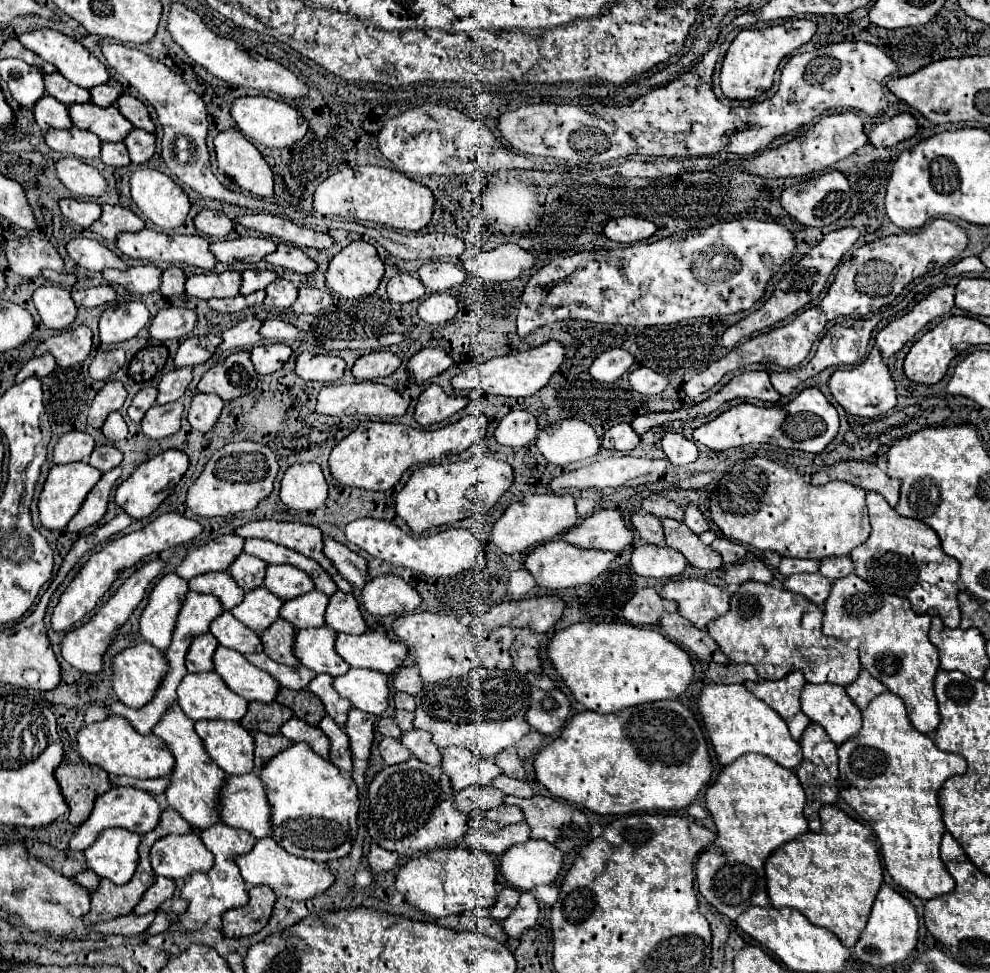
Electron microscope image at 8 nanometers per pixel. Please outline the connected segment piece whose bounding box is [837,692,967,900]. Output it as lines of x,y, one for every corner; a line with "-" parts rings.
891,692
875,696
869,702
869,706
861,710
861,714
863,714
863,726
859,734
837,748
839,778
845,784
841,788
841,796
877,834
877,840
881,842
881,856
885,868
895,880
895,884
899,884
901,888
913,892
923,900
949,894
955,888
955,880
949,876
939,858
939,844
945,828
937,796
945,778
965,774
967,762
963,760
961,754
941,752
929,736
911,728
903,700
899,696
893,696

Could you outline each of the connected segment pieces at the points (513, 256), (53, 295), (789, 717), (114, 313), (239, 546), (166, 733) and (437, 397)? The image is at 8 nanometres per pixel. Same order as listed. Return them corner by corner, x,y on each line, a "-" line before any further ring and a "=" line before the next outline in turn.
501,244
495,250
481,252
475,258
467,260
463,268
475,278
489,282
515,280
523,270
533,266
533,256
519,248
517,244
=
57,284
37,288
33,292
33,302
43,324
51,330
67,328
77,316
77,306
71,298
71,292
=
789,672
781,680
761,680
761,682
749,682
749,690
761,698
765,704
769,704
789,726
789,732
793,740
799,742
803,730
809,726
809,718
801,712
799,706
799,690
803,688
805,678
801,672
=
127,302
119,306
109,306
99,318
99,338
103,344
117,344
139,334
141,328
149,324
149,310
143,302
=
237,534
219,536
217,540
191,550
183,562
177,566
177,574
183,580
189,580
193,576
213,572
213,570
227,570
229,564
243,552
243,538
=
177,702
153,726
153,734
159,736
175,756
175,768
169,776
171,784
165,790
169,806
175,808
191,826
197,826
201,830
209,828
211,824
217,822
215,798
217,798
217,792
221,790
221,784
225,782
225,772
221,772
221,768
217,768
217,764
211,762
209,754
203,748
201,738
193,728
193,720
185,716
185,712
=
431,384
417,400
415,420
419,426
431,426
447,420
451,414
463,410
469,404
469,398
447,396
441,386

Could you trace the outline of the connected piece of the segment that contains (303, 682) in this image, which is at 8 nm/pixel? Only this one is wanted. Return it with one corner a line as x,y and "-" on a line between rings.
261,652
261,654
249,654
249,656
245,656
245,658
247,658
253,666
257,666
259,670
271,674
271,676
279,682
279,686
283,686
283,688
303,690
303,688
307,688
309,680
313,680
313,676
315,676
315,672
307,670
305,666
295,666
295,668
291,668
291,666
277,664
275,660
269,660
269,656
265,656
263,652

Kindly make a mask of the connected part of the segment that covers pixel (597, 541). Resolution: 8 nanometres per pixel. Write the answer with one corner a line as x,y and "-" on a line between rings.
601,510
585,518
565,534
565,540
577,548
595,548
621,552
633,542
633,532
625,526
617,510

